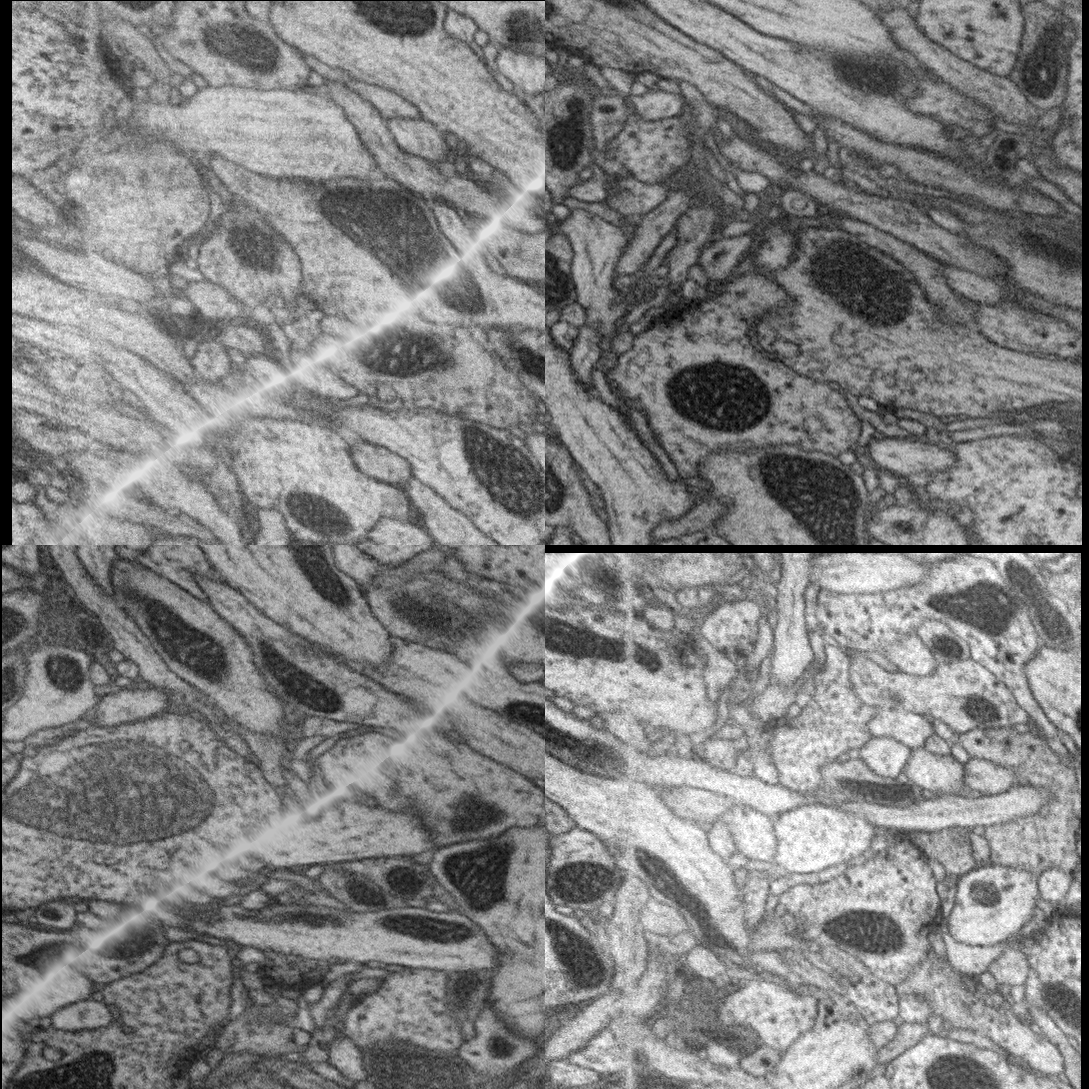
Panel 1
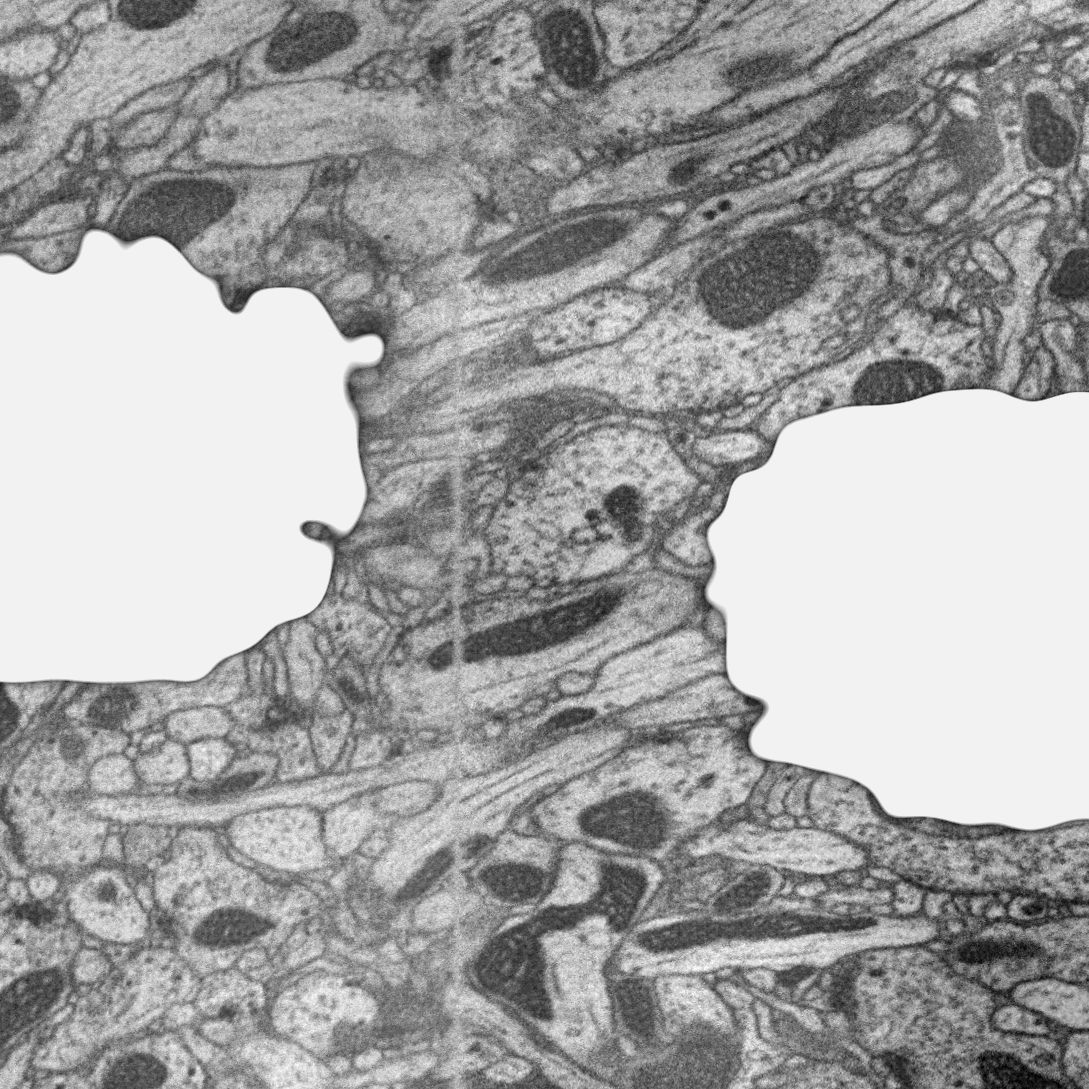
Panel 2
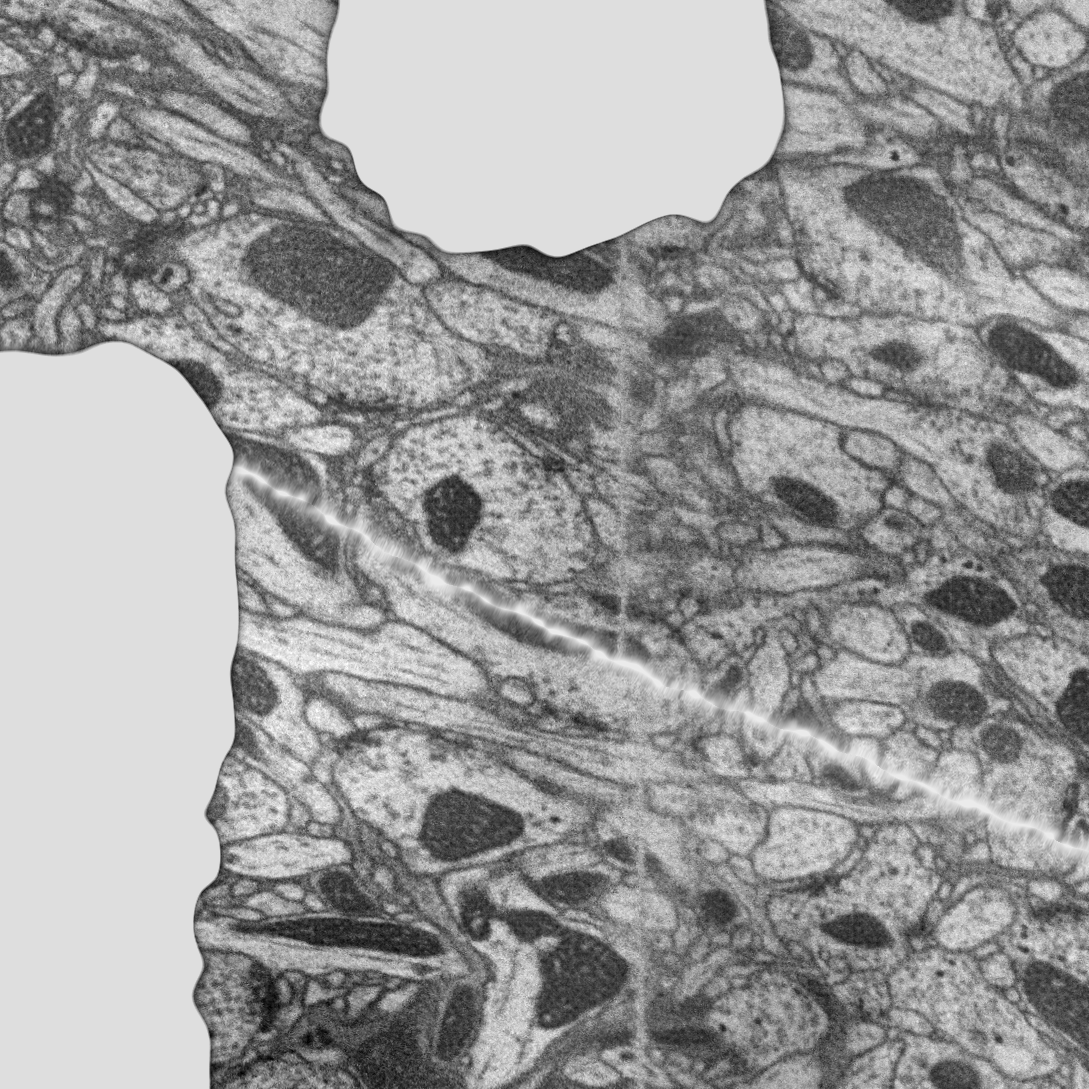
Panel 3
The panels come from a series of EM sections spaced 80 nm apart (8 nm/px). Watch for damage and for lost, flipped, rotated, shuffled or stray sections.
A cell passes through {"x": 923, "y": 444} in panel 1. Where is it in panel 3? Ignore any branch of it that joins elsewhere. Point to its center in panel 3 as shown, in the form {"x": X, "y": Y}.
{"x": 329, "y": 440}

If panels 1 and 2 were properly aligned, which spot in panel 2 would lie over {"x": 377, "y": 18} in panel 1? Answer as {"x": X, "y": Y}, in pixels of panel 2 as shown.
{"x": 171, "y": 11}

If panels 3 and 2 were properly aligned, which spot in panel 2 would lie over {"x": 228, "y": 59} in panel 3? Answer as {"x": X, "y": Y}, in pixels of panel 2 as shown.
{"x": 851, "y": 63}

